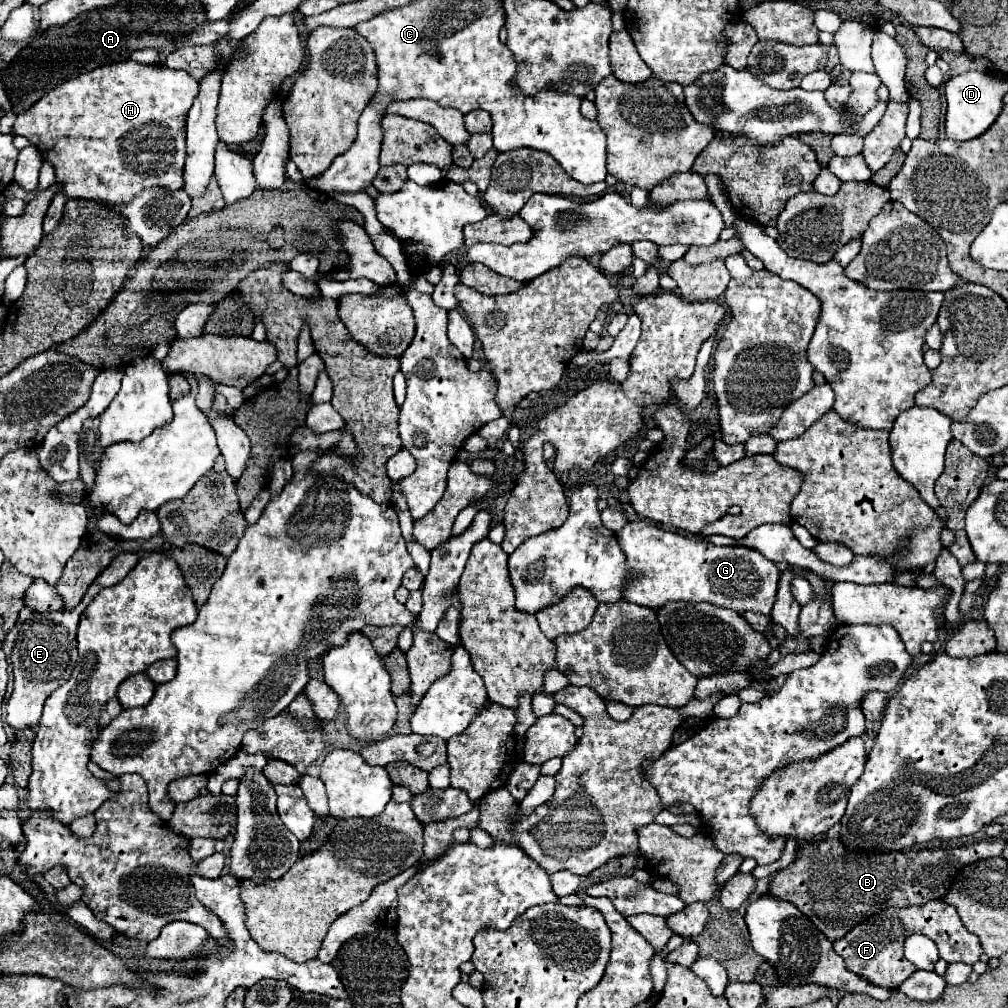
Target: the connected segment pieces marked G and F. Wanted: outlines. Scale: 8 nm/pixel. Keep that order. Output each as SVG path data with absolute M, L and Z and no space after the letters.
M644 520L628 522L616 532L626 554L628 578L622 598L648 608L662 608L668 602L710 602L736 612L770 614L778 590L778 566L760 552L744 546L716 546L704 540L688 540L678 532L648 526Z
M930 900L922 906L908 906L908 908L890 906L880 914L868 918L866 922L854 926L844 938L840 938L840 942L834 942L834 950L844 958L846 968L850 972L862 976L870 984L896 990L916 970L904 958L904 940L912 934L924 934L932 938L938 946L940 958L946 960L948 964L952 962L976 964L984 954L978 936L964 928L956 908L946 904L944 900Z

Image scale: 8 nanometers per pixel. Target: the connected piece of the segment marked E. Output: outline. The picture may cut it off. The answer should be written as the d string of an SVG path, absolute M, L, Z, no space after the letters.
M124 552L124 554L116 556L114 562L90 584L82 602L74 610L56 610L50 614L36 614L34 618L30 618L18 626L14 650L10 656L12 674L14 674L14 692L6 704L6 722L14 734L18 734L26 728L36 728L42 718L42 706L44 706L46 698L70 678L74 662L78 658L76 628L78 628L78 618L84 612L84 608L90 604L90 600L102 588L118 584L132 570L132 566L138 562L138 558L140 556L136 552Z

